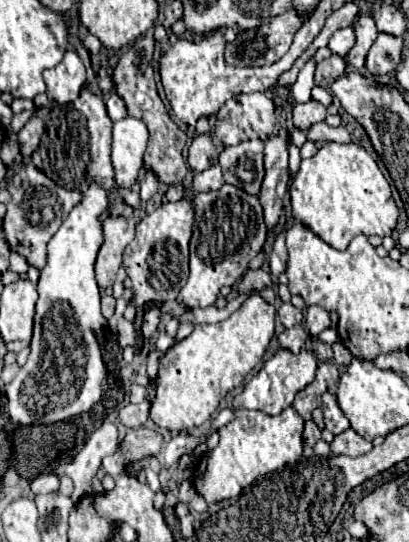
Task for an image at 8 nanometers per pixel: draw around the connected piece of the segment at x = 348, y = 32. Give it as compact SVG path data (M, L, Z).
M347 26L347 28L337 30L337 32L329 38L327 48L329 48L333 54L345 58L347 52L353 48L353 44L355 44L355 32L353 32L353 26Z

